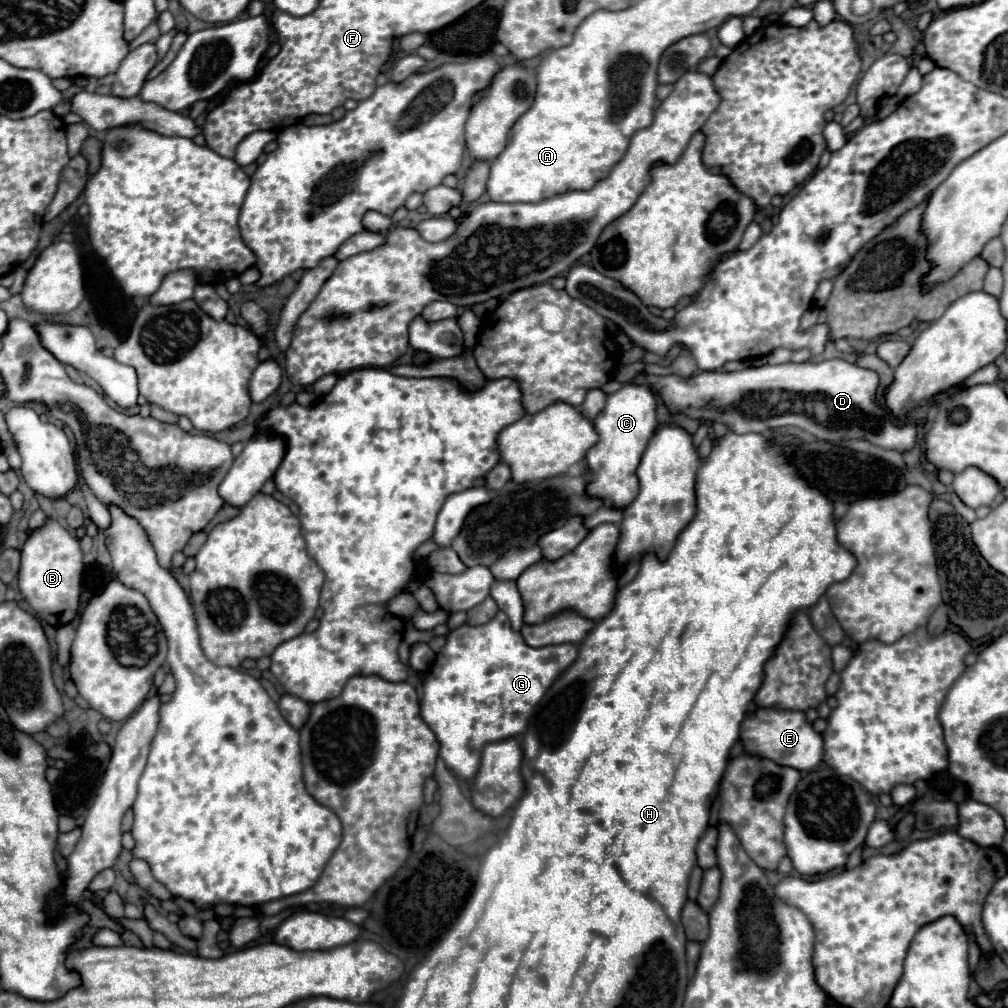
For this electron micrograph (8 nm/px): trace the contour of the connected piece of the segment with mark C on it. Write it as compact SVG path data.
M627 382L617 392L607 396L603 412L599 412L593 422L599 432L599 442L587 452L587 468L591 468L591 492L611 500L617 508L625 508L639 492L639 478L635 470L657 428L655 394L643 384Z

